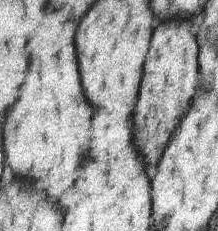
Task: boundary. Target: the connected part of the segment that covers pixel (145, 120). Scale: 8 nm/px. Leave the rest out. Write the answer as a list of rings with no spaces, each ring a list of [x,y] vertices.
[[[190,19],[164,21],[154,31],[154,41],[150,47],[150,57],[146,61],[146,73],[142,81],[142,93],[136,107],[138,121],[138,145],[146,153],[146,161],[154,165],[152,174],[160,165],[168,141],[178,133],[179,125],[194,101],[199,89],[200,65],[198,65],[198,37],[192,31],[194,23]]]

